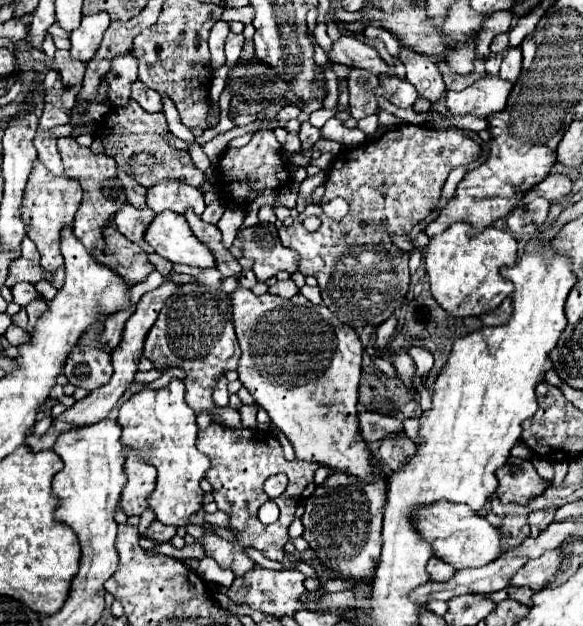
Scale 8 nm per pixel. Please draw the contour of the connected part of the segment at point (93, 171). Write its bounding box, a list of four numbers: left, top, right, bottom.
[57,137,127,249]

